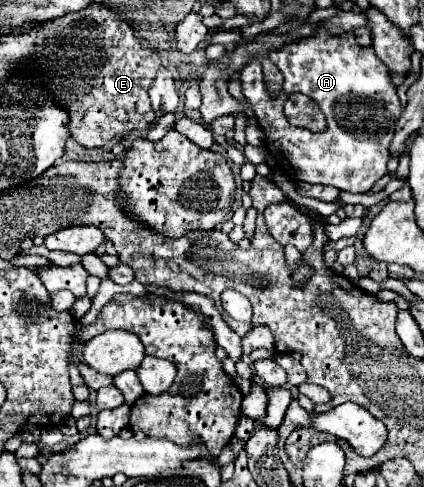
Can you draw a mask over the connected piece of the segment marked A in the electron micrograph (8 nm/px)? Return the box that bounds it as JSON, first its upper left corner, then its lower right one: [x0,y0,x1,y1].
[242,32,400,192]

